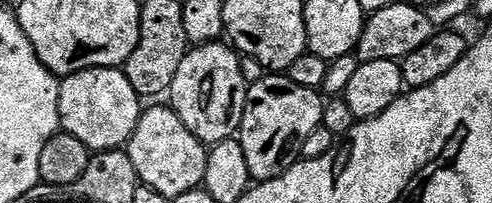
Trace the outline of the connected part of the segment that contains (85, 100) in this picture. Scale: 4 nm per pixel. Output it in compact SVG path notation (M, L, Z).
M91 68L60 80L60 126L93 153L123 149L140 121L142 98L120 68Z

